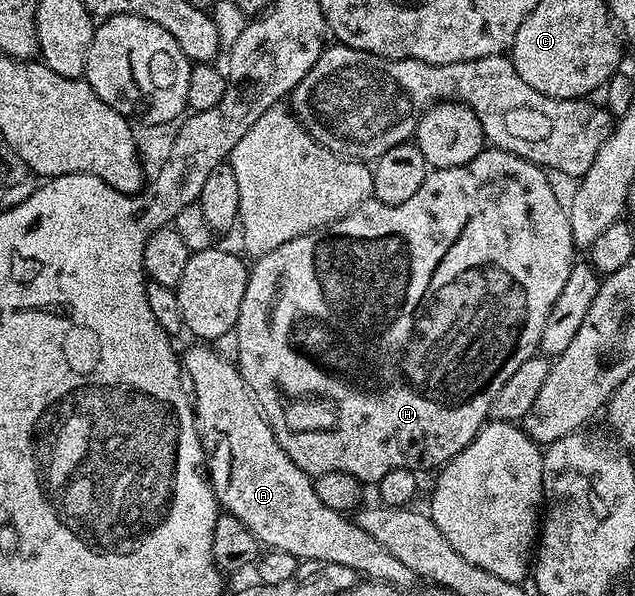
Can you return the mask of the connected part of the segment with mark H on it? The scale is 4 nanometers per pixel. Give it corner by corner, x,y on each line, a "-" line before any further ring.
487,146
476,157
472,157
470,163
427,170
424,185
420,185
420,189
416,189
415,195
408,197
408,201
404,201
400,205
384,205
371,197
366,202
361,203
356,210
349,211
343,219
337,219
334,223
329,223
327,227
322,227
318,231
310,231
307,235
301,235
292,241
284,241
284,245
272,249
272,253
257,256
253,260
254,267
252,263
246,277
244,301
240,301
240,317
236,328
236,336
238,335
236,366
239,373
242,374
242,380
250,388
254,402
262,408
266,422
274,430
276,441
284,449
284,453
288,453
288,457
292,457
292,461
302,472
311,477
320,473
352,473
352,477
356,477
364,485
376,485
380,481
380,477
384,477
384,473
392,473
392,469
403,467
409,471
417,472
418,466
422,466
424,470
432,470
431,472
433,472
449,463
451,459
456,458
478,436
478,432
490,419
492,401
496,401
496,393
500,393
504,381
508,381
508,377
512,377
512,373
516,373
516,369
520,369
520,365
524,365
524,361
539,354
544,325
548,321
548,313
552,309
552,305
556,305
556,297
560,297
560,289
564,289
564,285
568,281
568,273
576,262
576,256
574,256
576,248
572,241
570,216
563,200
562,203
558,200
558,195
554,192
549,178
551,179
551,176
543,168
537,167
535,163
521,159
519,155
514,155
511,151
502,151
498,147

